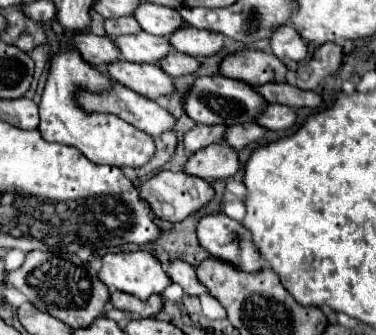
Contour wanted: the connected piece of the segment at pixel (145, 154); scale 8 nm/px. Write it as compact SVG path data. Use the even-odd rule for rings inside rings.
M75 48L61 50L51 60L49 78L43 90L43 98L39 104L39 132L47 142L59 142L67 146L75 146L81 150L83 156L87 156L95 164L111 164L111 166L131 166L139 168L147 164L155 154L153 138L141 130L135 130L135 126L129 126L125 120L121 120L115 114L85 114L77 102L75 102L75 90L107 90L109 78L97 72L93 66L89 66Z

